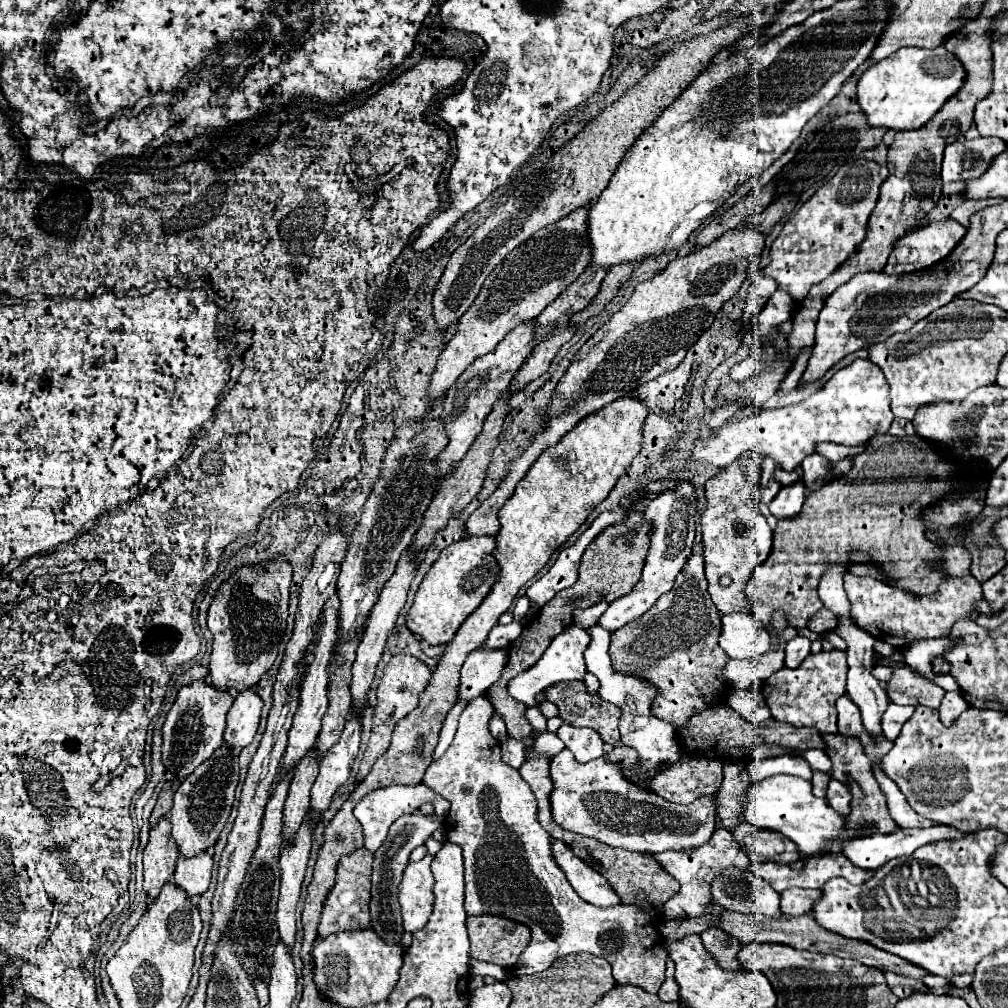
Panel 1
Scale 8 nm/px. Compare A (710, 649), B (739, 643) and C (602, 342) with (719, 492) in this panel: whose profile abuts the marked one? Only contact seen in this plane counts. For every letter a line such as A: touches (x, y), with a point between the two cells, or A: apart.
A: touches (707, 587)
B: touches (737, 611)
C: apart

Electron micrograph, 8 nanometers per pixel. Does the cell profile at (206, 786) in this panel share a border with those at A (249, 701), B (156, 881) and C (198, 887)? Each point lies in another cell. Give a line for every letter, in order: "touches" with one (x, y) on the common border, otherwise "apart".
A: touches (230, 748)
B: touches (172, 837)
C: touches (195, 856)

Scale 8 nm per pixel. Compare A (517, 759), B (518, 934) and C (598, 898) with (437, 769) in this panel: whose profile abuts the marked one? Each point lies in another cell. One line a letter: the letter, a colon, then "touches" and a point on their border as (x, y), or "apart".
A: touches (504, 761)
B: touches (508, 920)
C: touches (571, 884)

